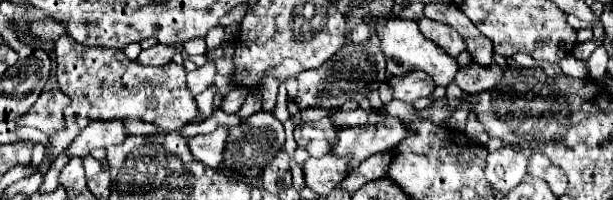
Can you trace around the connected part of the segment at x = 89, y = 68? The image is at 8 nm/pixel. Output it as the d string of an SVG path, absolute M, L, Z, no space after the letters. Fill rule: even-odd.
M69 35L61 37L55 43L55 73L59 81L59 89L71 97L71 105L65 109L65 121L67 129L53 133L51 135L51 159L55 159L77 135L83 127L89 123L101 119L127 119L127 117L137 117L141 121L149 121L161 127L161 131L179 131L183 125L191 123L199 115L197 103L193 95L189 95L186 87L186 70L182 65L170 62L158 67L143 67L123 55L121 49L103 49L103 47L87 47L83 43L77 43Z

